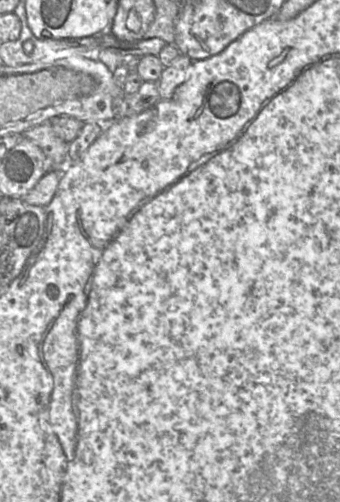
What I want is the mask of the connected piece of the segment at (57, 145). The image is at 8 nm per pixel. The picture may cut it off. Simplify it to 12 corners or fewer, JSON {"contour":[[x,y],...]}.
{"contour":[[51,121],[21,136],[37,144],[52,171],[63,173],[69,143],[57,137]]}

